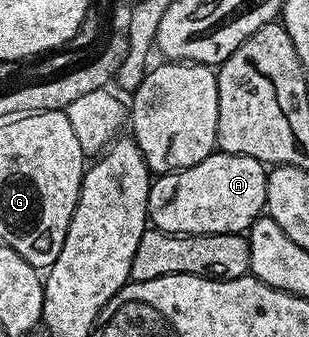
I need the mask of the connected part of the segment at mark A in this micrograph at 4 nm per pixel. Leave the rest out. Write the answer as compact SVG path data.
M215 150L203 162L195 162L195 166L187 166L178 172L167 172L158 175L149 185L149 215L148 223L158 232L170 232L176 236L210 236L211 234L231 234L232 232L248 233L249 227L265 212L265 199L267 198L267 168L255 158L247 158L243 154L227 154Z

